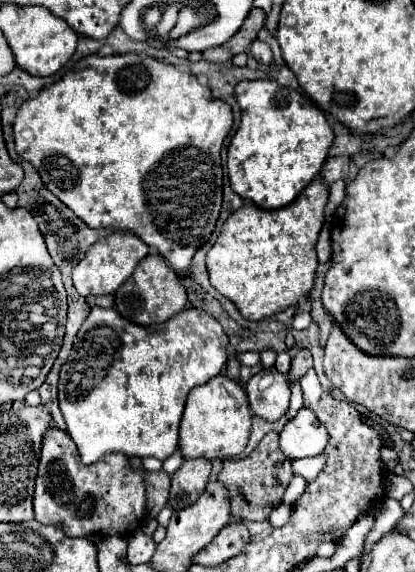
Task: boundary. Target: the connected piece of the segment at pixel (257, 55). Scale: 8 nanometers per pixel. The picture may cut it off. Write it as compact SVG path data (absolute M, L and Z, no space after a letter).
M255 38L251 44L251 56L261 64L271 64L271 60L273 60L273 52L271 52L269 44L265 44L259 38Z

